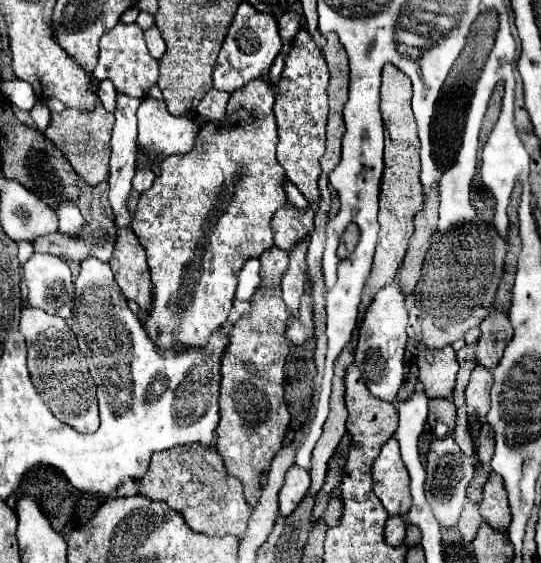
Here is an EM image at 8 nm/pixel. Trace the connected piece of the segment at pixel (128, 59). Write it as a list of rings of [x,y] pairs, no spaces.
[[[118,22],[110,32],[106,32],[100,38],[100,58],[98,66],[94,70],[98,80],[110,78],[118,92],[124,92],[134,98],[146,98],[148,90],[158,80],[158,62],[148,54],[144,32],[138,28],[138,24],[122,24]]]

